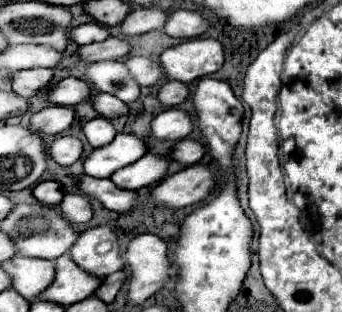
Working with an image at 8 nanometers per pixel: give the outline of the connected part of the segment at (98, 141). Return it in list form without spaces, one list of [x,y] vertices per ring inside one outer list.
[[[94,118],[84,124],[84,134],[92,148],[102,148],[114,140],[116,128],[110,124],[108,118]]]

